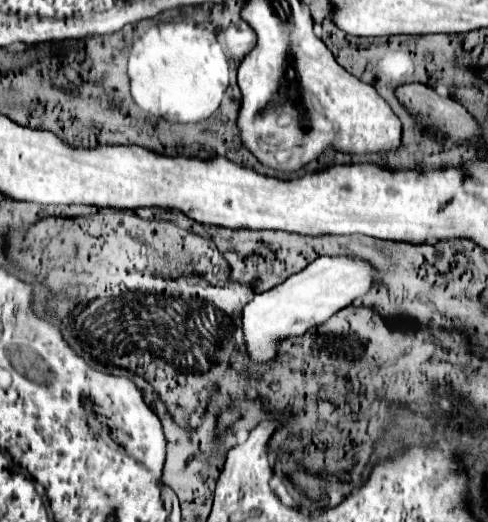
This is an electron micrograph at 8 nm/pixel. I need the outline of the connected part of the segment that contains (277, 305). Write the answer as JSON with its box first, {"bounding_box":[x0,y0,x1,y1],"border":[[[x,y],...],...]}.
{"bounding_box":[242,257,376,365],"border":[[[318,257],[304,271],[288,277],[282,285],[254,295],[242,311],[244,341],[250,361],[256,365],[268,363],[276,355],[278,339],[304,335],[310,327],[316,327],[336,311],[354,303],[358,295],[364,295],[372,287],[374,273],[376,269],[358,257]]]}

